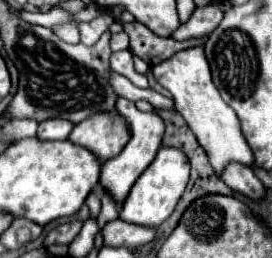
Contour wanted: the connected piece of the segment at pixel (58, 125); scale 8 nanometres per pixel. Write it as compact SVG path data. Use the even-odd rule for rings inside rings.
M52 118L48 122L38 124L38 138L40 140L68 140L68 134L72 132L72 122L64 122L62 118Z

